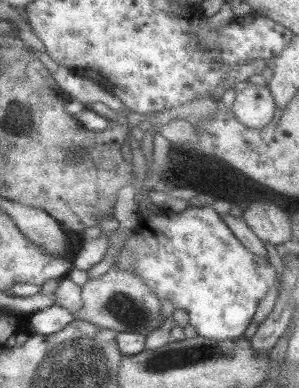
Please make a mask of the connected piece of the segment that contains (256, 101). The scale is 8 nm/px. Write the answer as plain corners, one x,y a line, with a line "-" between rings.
247,81
245,87
235,92
230,110
243,126
263,128
273,120
275,107
273,97
267,87

